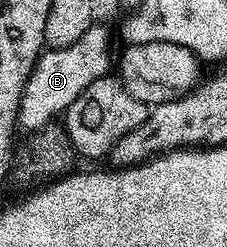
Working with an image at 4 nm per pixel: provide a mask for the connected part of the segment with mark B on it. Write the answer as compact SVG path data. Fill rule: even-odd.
M102 23L96 24L71 46L48 49L38 57L37 64L25 84L17 113L18 125L25 128L24 131L30 132L50 123L56 117L54 115L62 115L91 82L108 75L111 34L106 28L108 27Z

